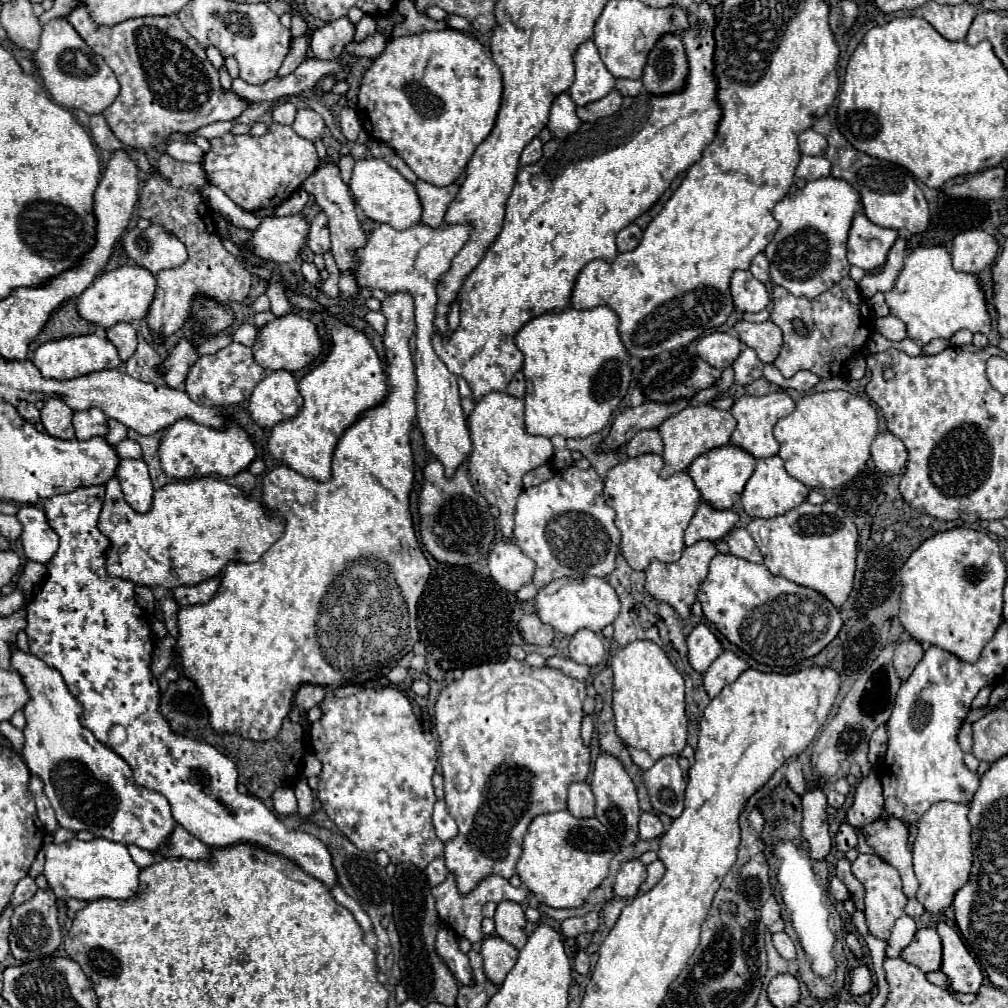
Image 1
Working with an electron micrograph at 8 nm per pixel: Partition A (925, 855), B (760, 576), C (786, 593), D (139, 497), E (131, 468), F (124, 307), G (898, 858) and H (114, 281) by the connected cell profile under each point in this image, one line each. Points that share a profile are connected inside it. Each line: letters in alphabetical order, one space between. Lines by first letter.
A
B C
D E
F H
G

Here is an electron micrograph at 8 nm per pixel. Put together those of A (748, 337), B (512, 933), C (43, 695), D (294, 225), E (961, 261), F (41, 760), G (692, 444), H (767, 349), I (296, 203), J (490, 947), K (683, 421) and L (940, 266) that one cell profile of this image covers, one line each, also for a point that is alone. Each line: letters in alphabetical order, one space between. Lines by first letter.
A H
B
C F
D
E
G K
I
J
L

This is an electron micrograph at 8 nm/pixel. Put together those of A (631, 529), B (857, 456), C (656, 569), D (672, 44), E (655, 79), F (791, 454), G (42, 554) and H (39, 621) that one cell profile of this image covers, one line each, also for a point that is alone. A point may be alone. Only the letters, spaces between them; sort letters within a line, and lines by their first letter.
A
B F
C
D E
G
H

